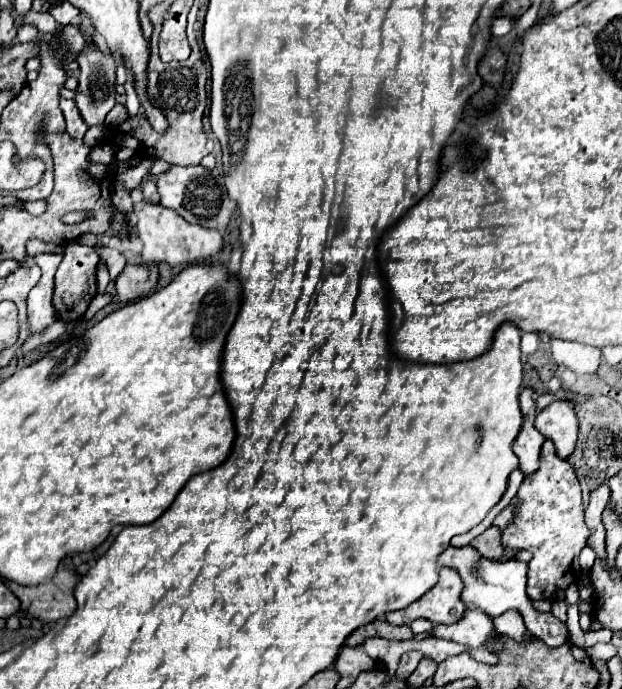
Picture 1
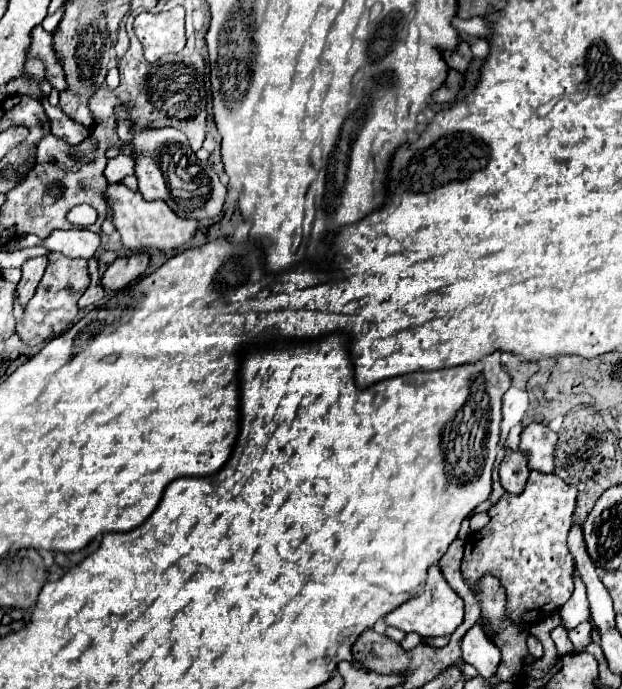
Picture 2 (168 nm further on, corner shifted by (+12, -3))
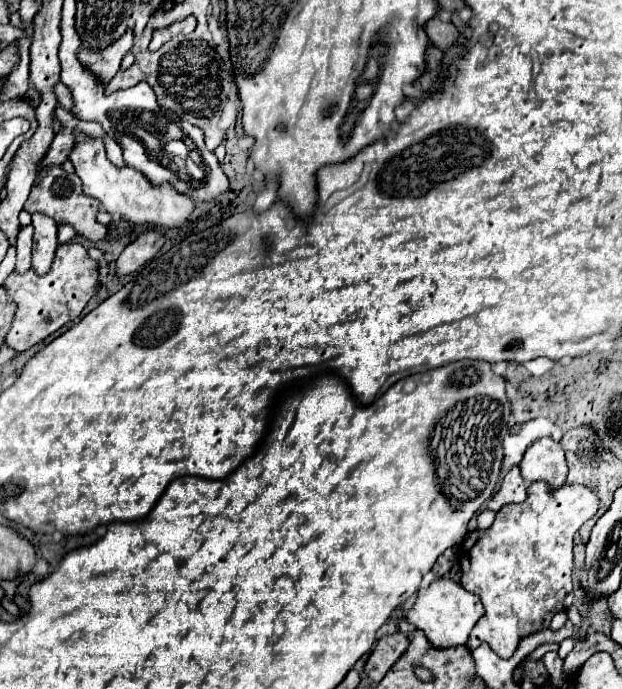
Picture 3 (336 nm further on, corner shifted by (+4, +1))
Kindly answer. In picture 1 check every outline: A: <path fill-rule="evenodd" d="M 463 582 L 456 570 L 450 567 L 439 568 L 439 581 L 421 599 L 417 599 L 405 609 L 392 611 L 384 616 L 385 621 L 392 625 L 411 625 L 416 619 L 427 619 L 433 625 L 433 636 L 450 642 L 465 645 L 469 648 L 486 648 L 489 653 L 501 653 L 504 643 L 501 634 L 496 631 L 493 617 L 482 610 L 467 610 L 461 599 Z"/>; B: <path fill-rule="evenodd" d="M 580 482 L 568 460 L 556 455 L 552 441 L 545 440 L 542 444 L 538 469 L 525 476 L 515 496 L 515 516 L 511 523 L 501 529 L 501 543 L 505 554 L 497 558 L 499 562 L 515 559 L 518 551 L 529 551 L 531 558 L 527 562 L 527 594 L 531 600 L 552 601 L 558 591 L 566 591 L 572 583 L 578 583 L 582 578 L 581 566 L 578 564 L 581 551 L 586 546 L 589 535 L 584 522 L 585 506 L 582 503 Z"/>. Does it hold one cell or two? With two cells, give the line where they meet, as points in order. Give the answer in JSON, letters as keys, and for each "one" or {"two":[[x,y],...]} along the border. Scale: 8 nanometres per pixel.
{"A":{"two":[[466,609],[463,615],[452,624],[433,626]]},"B":"one"}

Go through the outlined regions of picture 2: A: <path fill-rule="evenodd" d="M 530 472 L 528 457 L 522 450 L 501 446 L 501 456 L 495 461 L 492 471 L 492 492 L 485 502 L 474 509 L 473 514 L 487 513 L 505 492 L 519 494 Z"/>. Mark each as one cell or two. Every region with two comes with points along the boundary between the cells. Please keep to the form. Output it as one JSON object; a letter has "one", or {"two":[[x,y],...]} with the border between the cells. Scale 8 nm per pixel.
{"A":{"two":[[501,456],[501,461],[498,464],[498,476],[502,487],[506,490]]}}

